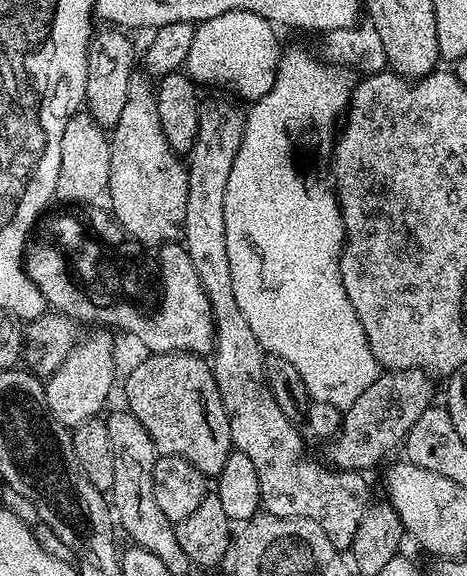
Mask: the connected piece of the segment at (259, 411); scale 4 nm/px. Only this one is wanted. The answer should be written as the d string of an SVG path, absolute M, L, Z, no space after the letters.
M203 97L198 104L200 128L196 128L196 144L185 159L188 208L184 212L180 241L188 252L188 260L192 260L192 268L196 268L196 276L200 276L214 317L212 369L216 388L220 388L220 400L224 400L228 412L230 440L237 453L252 460L262 483L268 483L268 512L272 516L312 520L324 528L324 536L332 540L337 550L346 552L366 507L372 502L367 475L310 460L294 427L297 425L280 412L280 404L276 404L276 396L272 396L266 383L264 351L252 328L248 328L248 320L244 320L244 312L232 292L232 268L228 265L228 244L224 236L224 192L236 152L240 152L244 140L247 115L240 107L233 106L229 97L218 97L222 98Z

